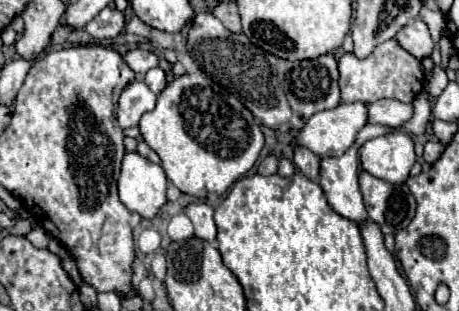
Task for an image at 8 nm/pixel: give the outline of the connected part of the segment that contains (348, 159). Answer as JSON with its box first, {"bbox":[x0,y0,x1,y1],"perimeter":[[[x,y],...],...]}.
{"bbox":[318,123,395,224],"perimeter":[[[368,123],[358,133],[353,146],[348,148],[342,156],[338,156],[338,158],[322,158],[320,160],[322,170],[320,170],[320,182],[318,184],[322,186],[322,190],[324,190],[326,198],[328,198],[328,204],[332,206],[334,212],[338,212],[340,216],[352,220],[354,224],[362,224],[362,222],[368,220],[366,208],[364,208],[364,202],[362,202],[362,192],[358,188],[358,150],[366,141],[388,134],[388,132],[392,132],[393,130],[395,129]]]}

